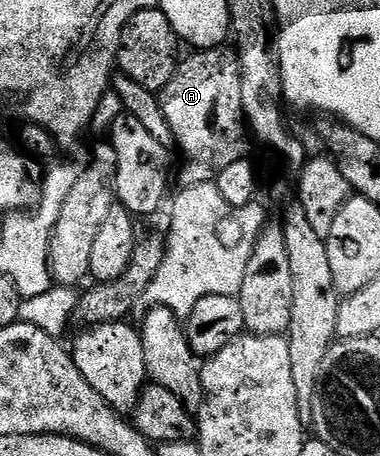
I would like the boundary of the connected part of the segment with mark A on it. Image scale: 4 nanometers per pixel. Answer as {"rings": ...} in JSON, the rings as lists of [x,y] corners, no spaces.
{"rings":[[[227,47],[197,50],[187,60],[182,59],[175,76],[159,94],[174,141],[188,160],[179,178],[182,189],[195,184],[216,183],[227,167],[246,159],[249,154],[241,65],[236,49]]]}

